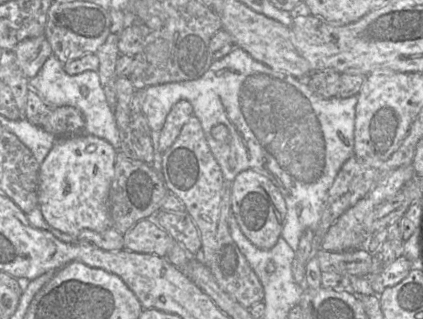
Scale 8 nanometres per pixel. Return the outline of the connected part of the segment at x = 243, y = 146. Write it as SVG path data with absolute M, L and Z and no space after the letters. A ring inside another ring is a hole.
M236 47L233 51L231 51L228 55L226 55L222 59L213 61L210 68L206 71L206 73L196 80L153 85L145 88L143 92L145 94L145 98L142 104L142 114L146 116L149 122L150 136L152 138L155 153L159 152L158 150L159 150L160 134L165 124L166 118L169 112L171 111L172 107L180 100L187 100L191 103L193 107L193 115L196 116L201 122L208 145L222 170L224 179L229 181L231 186L239 173L245 170L252 169L265 175L279 189L287 206L287 214L281 232L281 238L283 238L295 252L298 250L300 237L303 234L303 232L308 228L313 231L317 229L317 226L321 219L322 212L325 208L329 188L333 184L333 181L337 173L339 172L345 161L348 160L350 157L354 156L354 127L355 127L355 107L358 100L357 95L347 98L340 98L338 96L332 98L322 98L317 94L315 94L309 88L309 86L306 83L306 80L297 79L287 72L280 72L273 70L270 67L266 66L265 64L253 59L247 52L245 52L240 47ZM216 125L226 126L229 131L229 138L223 141L215 139L211 133L211 130Z

